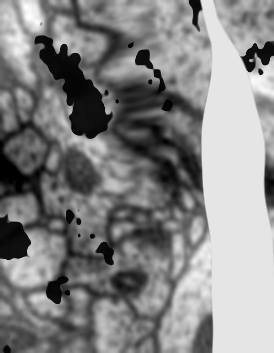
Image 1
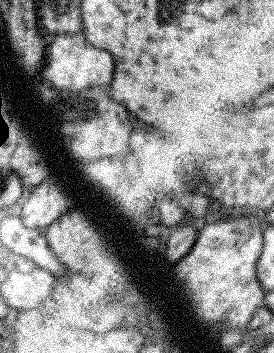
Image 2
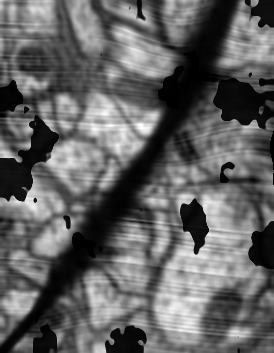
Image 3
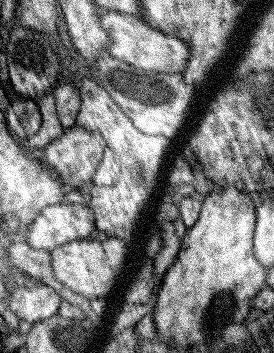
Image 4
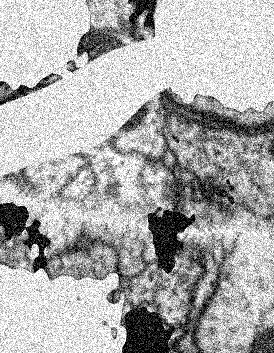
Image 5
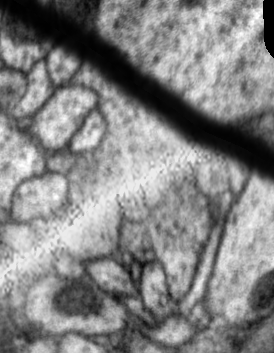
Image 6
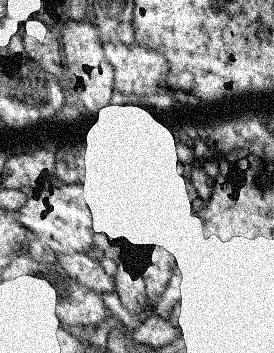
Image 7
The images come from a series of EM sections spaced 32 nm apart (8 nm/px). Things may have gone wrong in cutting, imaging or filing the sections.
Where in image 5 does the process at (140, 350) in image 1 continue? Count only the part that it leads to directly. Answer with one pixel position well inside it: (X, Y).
(188, 349)

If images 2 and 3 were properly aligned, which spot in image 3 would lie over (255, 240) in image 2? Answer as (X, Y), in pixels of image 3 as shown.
(251, 217)

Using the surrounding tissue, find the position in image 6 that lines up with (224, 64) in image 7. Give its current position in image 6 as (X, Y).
(195, 56)

